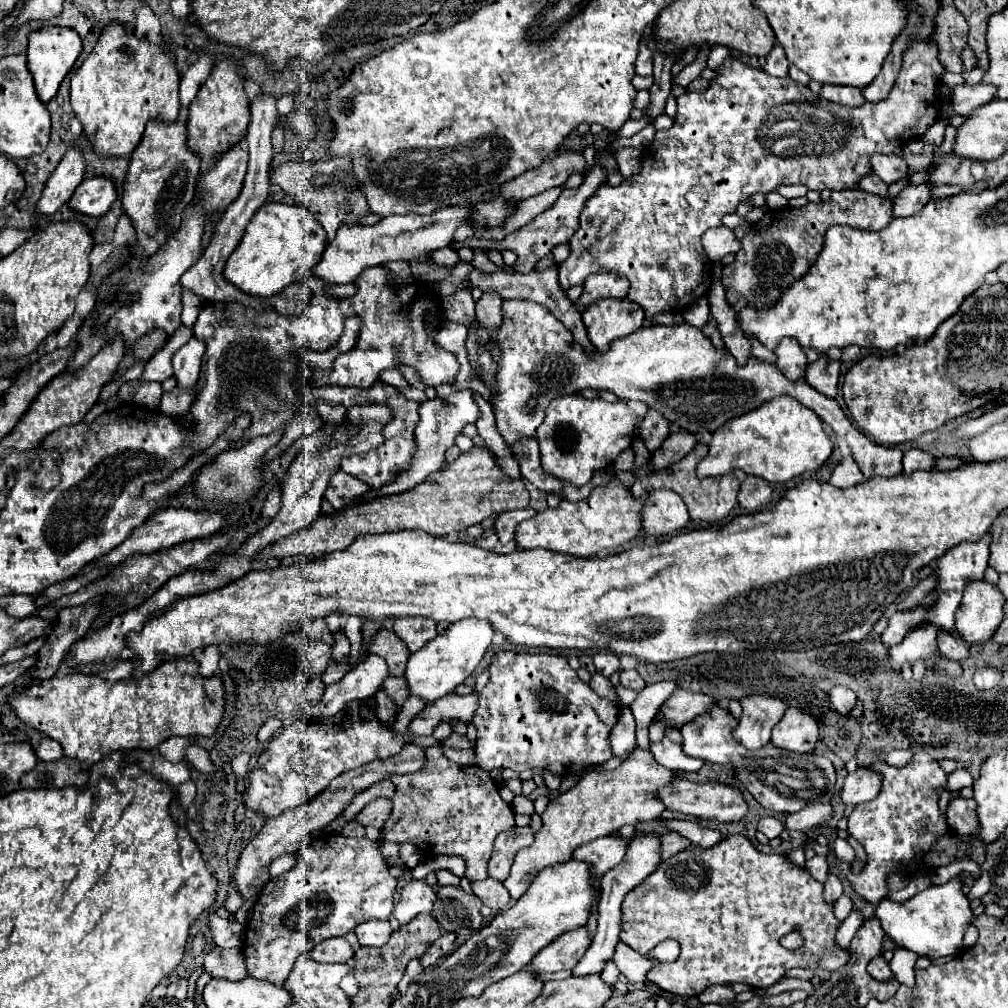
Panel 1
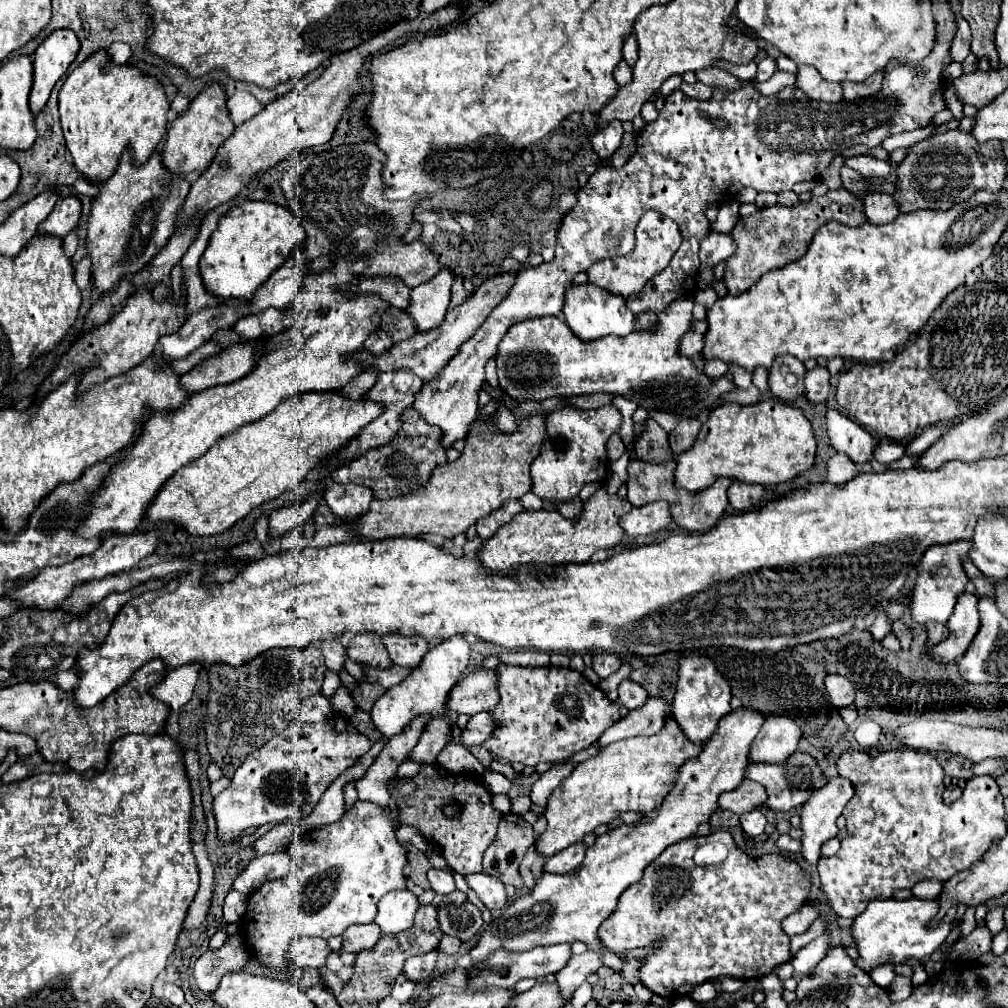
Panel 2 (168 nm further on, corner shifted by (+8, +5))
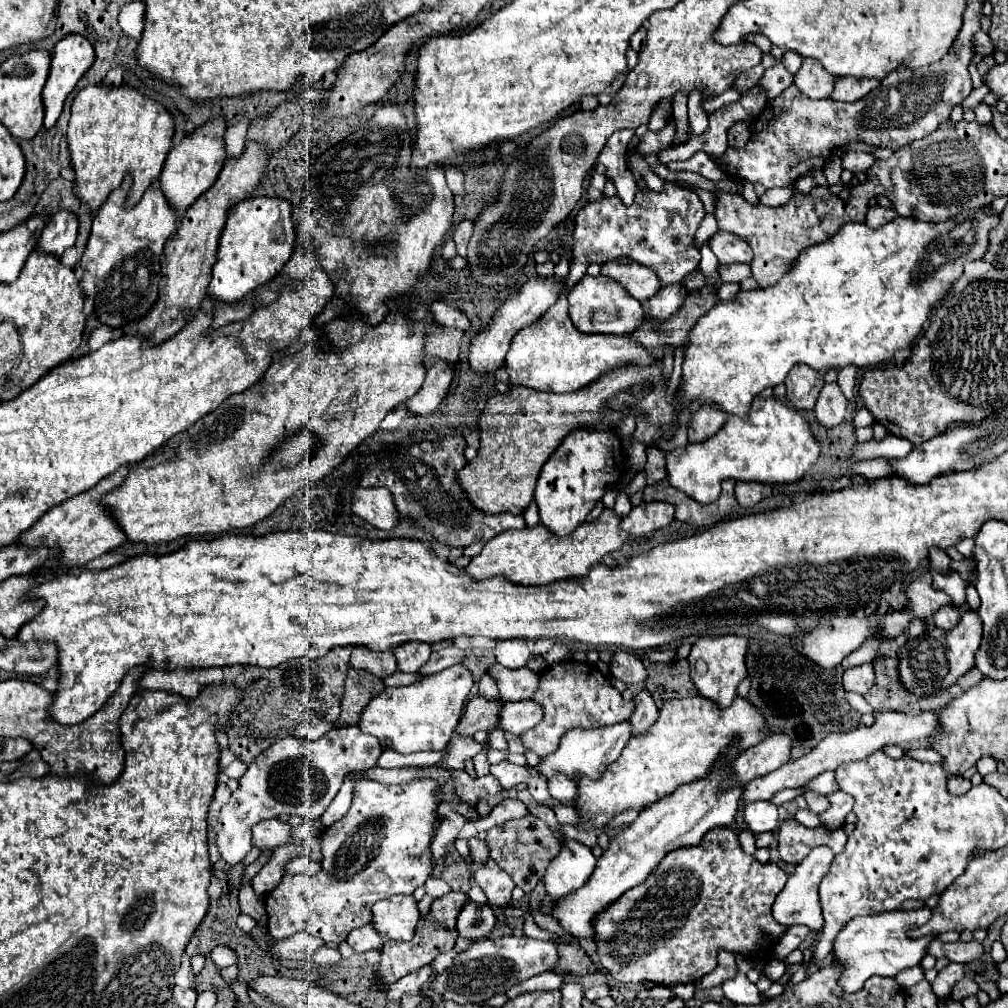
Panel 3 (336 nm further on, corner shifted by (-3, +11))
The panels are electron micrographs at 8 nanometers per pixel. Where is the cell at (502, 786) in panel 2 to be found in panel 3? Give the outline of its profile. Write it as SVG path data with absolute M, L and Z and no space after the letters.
M501 761L501 763L497 763L497 765L491 765L491 775L495 775L507 791L515 789L519 783L527 783L525 779L529 777L527 767L513 765L513 763L509 763L509 761Z

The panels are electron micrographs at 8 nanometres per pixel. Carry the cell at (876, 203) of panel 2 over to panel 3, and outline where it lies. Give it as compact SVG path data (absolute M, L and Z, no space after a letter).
M873 205L873 207L869 207L869 213L867 213L867 225L869 227L881 227L881 225L889 223L895 217L897 217L897 213L893 209L885 209L881 205Z

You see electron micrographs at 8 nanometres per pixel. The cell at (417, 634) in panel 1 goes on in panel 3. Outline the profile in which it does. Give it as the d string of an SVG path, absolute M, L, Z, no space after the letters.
M403 643L403 647L395 647L397 667L399 671L415 673L423 663L427 663L431 655L431 645L427 643Z

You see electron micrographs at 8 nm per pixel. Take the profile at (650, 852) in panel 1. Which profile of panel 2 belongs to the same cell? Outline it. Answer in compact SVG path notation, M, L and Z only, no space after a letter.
M582 953L576 955L568 961L568 965L556 973L556 983L560 987L560 995L570 1001L574 991L586 981L588 975L596 973L602 967L600 957L596 957L596 953Z

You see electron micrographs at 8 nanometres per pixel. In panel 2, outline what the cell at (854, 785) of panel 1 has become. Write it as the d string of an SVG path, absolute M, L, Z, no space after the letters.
M842 777L830 779L820 791L812 793L812 797L802 807L802 859L810 865L818 865L820 847L836 837L838 827L836 819L842 815L844 805L852 797L852 783Z

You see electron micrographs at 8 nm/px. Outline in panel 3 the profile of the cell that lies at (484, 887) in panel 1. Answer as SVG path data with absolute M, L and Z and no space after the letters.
M479 867L473 871L473 879L485 891L491 907L503 907L511 901L511 891L515 883L499 867Z

